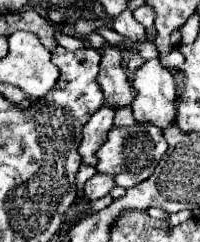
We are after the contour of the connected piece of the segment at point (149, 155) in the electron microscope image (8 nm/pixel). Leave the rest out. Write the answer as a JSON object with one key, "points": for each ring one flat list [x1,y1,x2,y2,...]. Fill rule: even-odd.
{"points":[[135,124,131,128,113,128,109,132,107,142,97,152,97,158,99,158,97,172,105,172,105,174,113,176,117,186,133,188,153,174,153,170,157,168,165,150,167,150,167,142,157,126]]}

